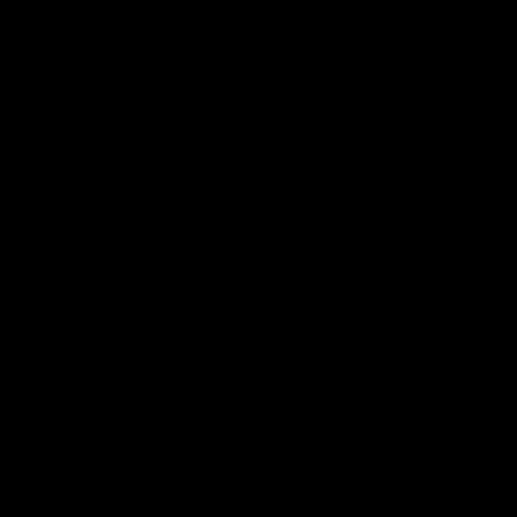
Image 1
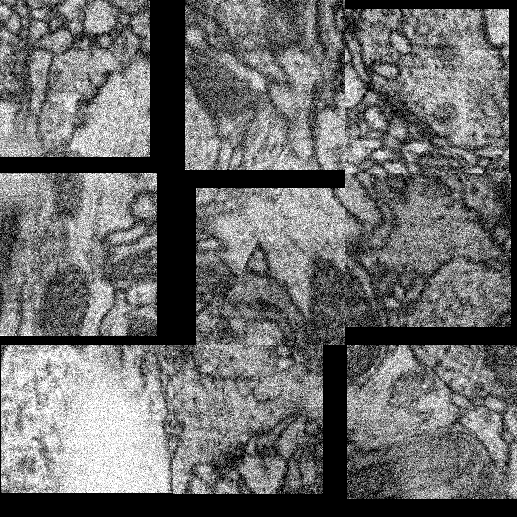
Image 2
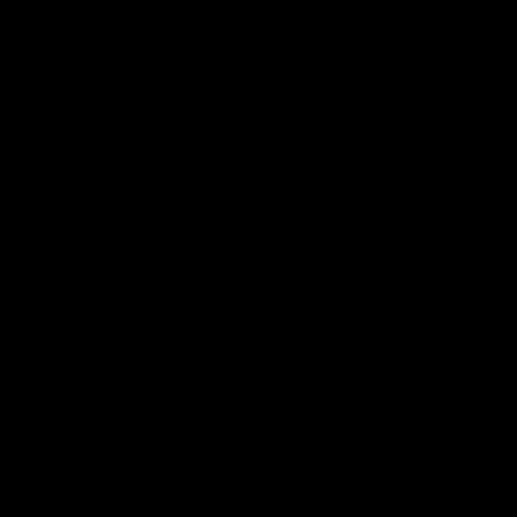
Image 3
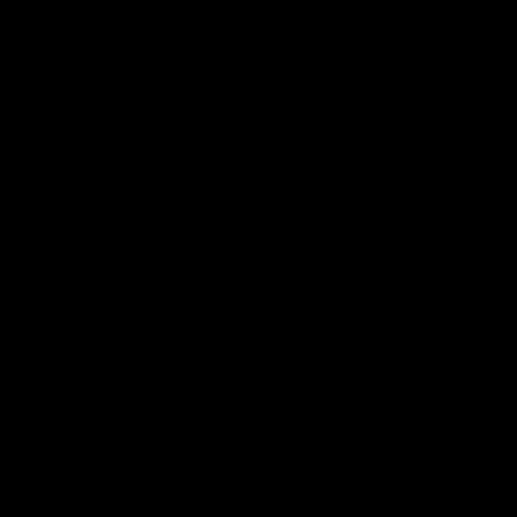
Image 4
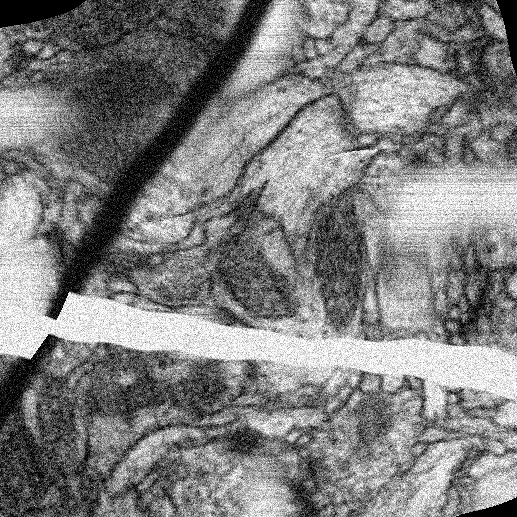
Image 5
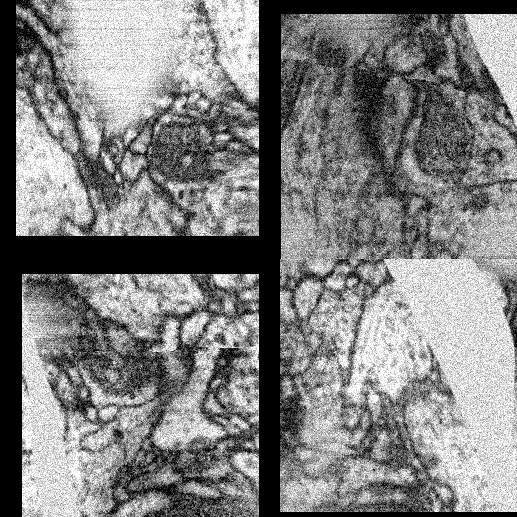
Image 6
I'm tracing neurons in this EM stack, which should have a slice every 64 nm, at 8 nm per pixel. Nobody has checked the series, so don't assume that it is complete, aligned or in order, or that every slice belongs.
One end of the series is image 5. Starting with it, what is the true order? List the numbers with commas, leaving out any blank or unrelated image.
5, 6, 2

